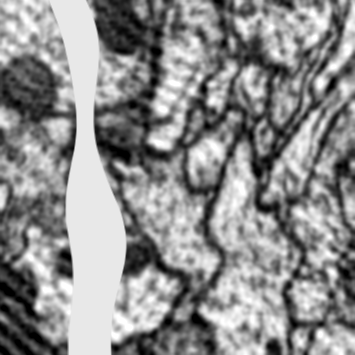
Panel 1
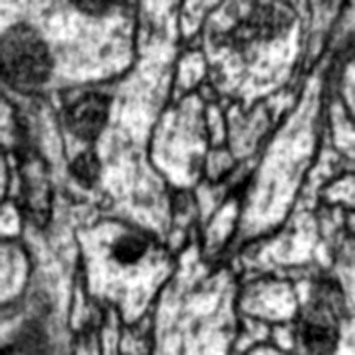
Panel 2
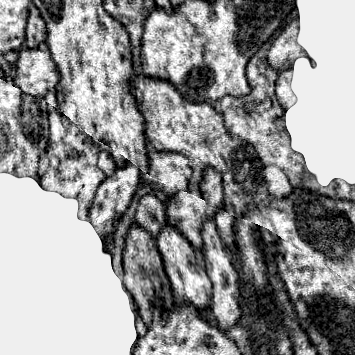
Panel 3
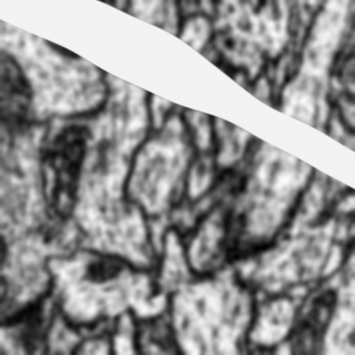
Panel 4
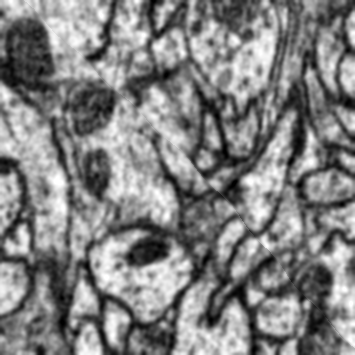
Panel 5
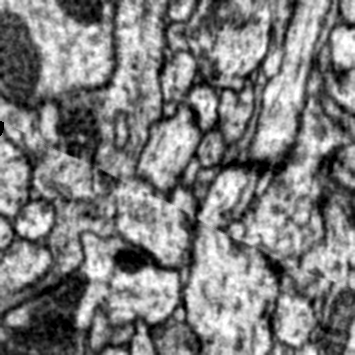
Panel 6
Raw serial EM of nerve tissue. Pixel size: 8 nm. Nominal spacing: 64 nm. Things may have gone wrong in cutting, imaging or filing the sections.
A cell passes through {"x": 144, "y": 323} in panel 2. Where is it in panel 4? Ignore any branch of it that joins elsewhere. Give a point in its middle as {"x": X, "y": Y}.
{"x": 157, "y": 339}

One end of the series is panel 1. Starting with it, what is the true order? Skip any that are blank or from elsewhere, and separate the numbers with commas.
1, 3, 6, 4, 2, 5

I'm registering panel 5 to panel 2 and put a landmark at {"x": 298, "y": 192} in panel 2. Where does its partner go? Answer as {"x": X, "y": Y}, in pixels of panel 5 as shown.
{"x": 289, "y": 182}

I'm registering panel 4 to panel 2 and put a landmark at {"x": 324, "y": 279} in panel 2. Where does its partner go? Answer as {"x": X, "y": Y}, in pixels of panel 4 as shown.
{"x": 321, "y": 292}

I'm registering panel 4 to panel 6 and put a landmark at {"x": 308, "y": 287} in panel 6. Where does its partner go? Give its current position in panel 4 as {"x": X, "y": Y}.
{"x": 288, "y": 290}

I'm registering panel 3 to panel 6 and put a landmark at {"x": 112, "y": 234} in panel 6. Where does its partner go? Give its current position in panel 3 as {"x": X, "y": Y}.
{"x": 219, "y": 106}

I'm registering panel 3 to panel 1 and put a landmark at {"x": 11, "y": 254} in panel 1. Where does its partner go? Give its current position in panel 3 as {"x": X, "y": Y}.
{"x": 258, "y": 61}

